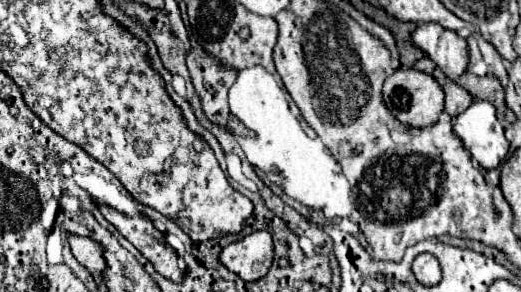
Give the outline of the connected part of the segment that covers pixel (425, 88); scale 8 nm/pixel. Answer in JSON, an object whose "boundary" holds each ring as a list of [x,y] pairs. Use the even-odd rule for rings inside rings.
{"boundary":[[[397,69],[391,77],[385,79],[383,85],[383,99],[385,105],[389,107],[389,111],[405,125],[409,127],[427,127],[433,125],[439,115],[443,113],[445,107],[445,93],[441,89],[441,85],[437,83],[437,79],[425,71],[417,71],[417,69]]]}

